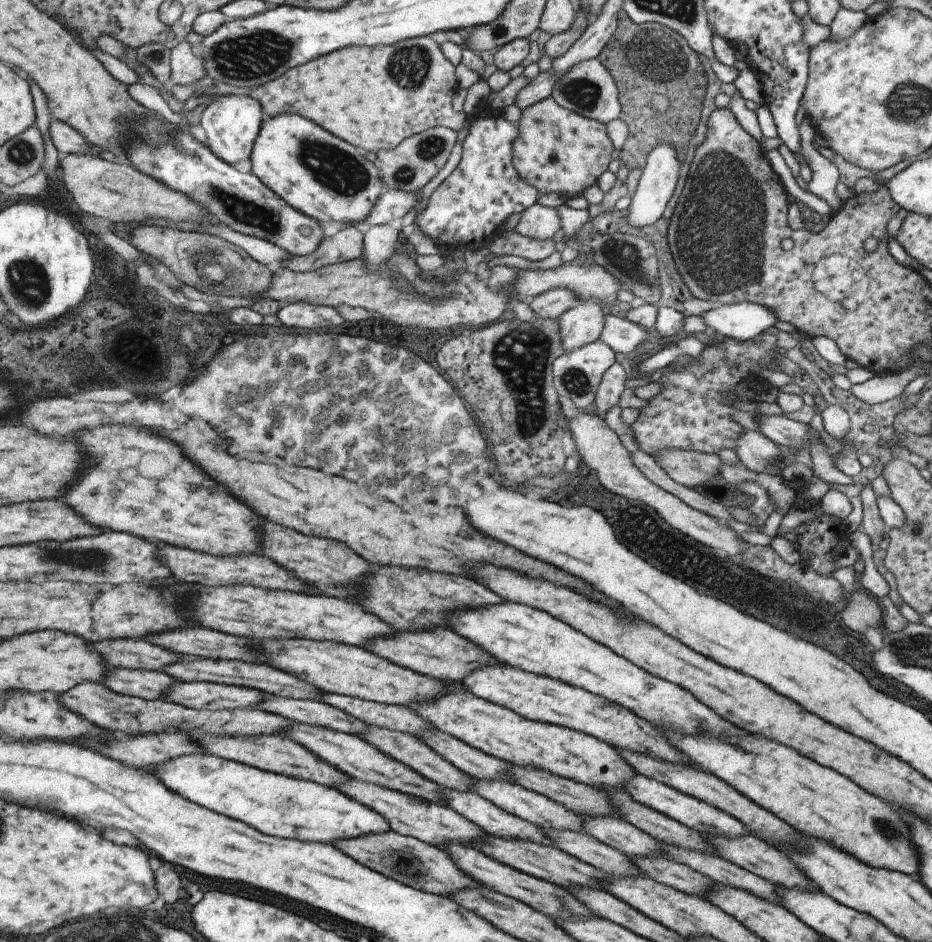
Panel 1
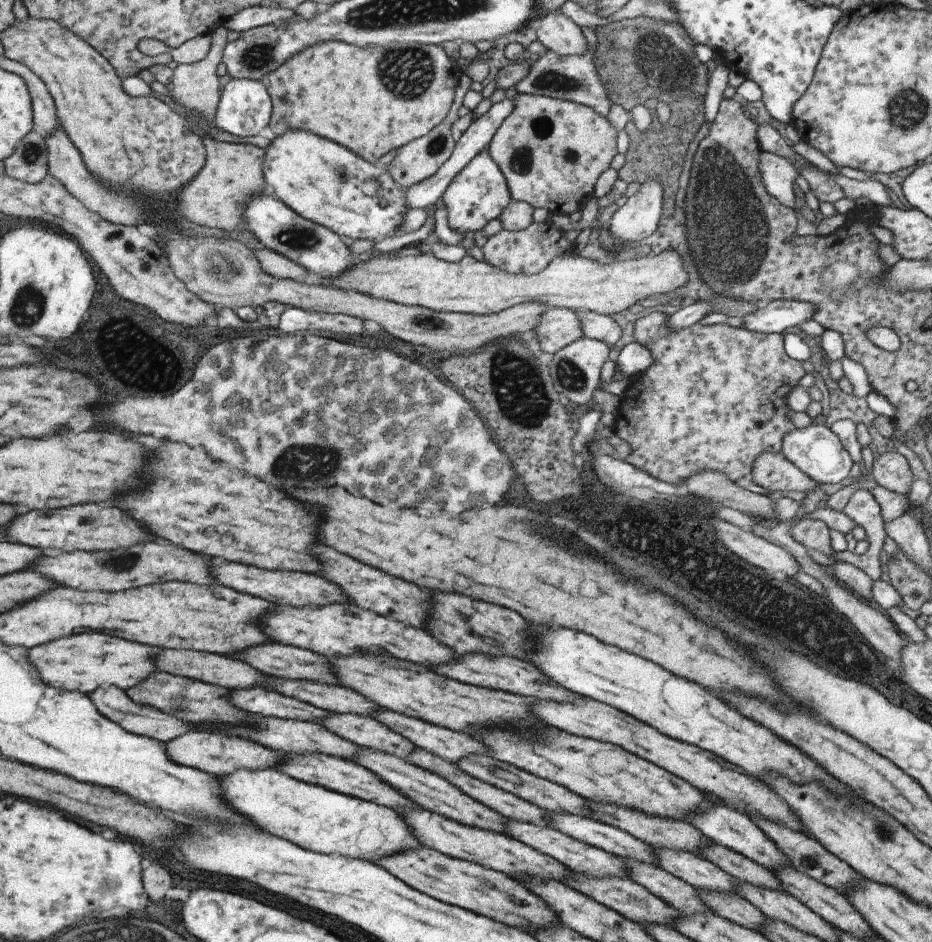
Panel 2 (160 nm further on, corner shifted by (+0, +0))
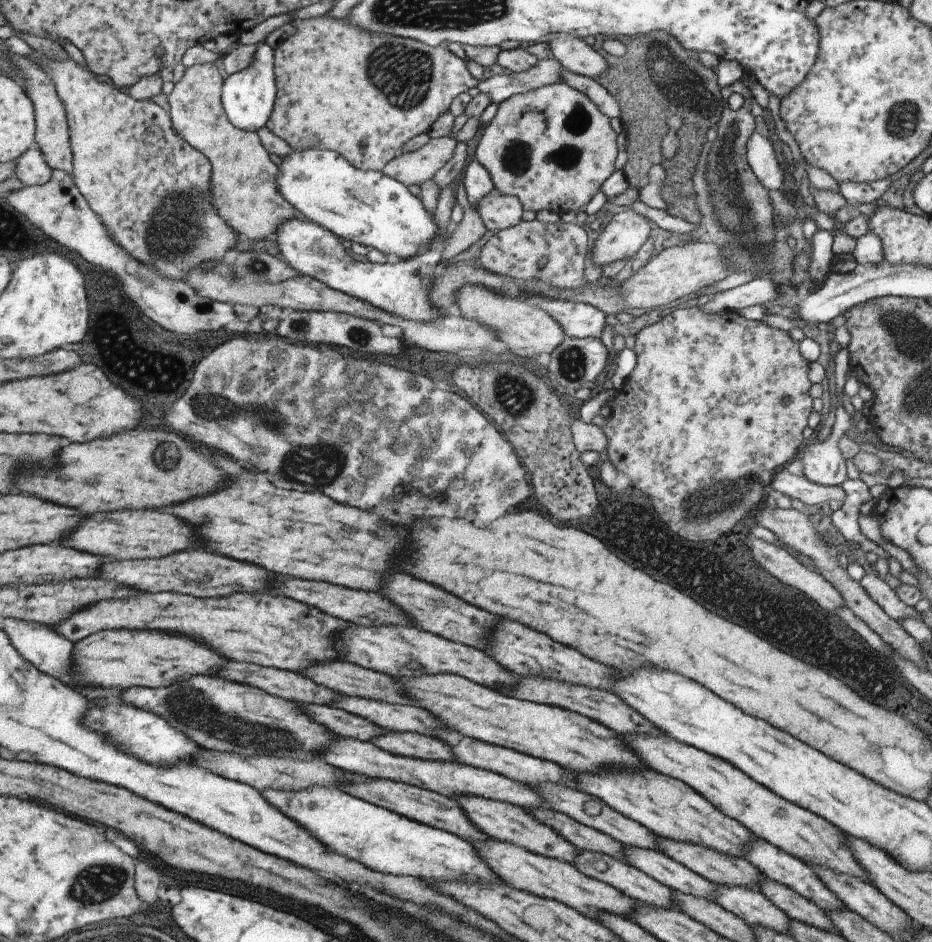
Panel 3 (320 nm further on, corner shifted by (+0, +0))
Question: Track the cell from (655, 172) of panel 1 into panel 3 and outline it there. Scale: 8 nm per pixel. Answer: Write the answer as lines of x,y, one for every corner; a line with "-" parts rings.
630,209
611,216
593,244
593,264
601,267
615,260
630,261
649,236
648,222
642,214

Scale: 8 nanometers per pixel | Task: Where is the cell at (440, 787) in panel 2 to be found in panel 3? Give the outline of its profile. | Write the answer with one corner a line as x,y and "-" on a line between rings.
454,797
453,800
460,804
464,815
474,827
495,841
503,841
521,847
527,852
533,852
546,858
555,858
555,860
561,860
568,864
571,864
575,859
575,854
577,854
575,846
570,845
567,840
555,834
545,824
539,824
533,816
529,816
528,812
521,807
503,801
482,799
481,797

